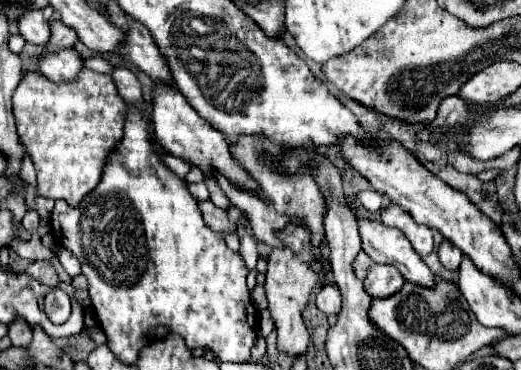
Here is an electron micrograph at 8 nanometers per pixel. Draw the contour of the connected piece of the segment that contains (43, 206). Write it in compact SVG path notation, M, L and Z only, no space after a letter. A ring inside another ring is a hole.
M28 186L28 208L36 208L40 216L50 216L52 208L54 208L54 200L52 198L38 198L34 200L34 190Z

